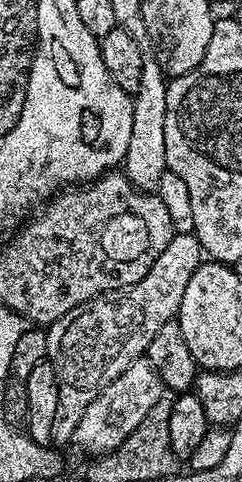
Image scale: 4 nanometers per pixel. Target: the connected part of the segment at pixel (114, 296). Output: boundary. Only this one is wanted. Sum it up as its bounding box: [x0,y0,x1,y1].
[46,235,204,444]

